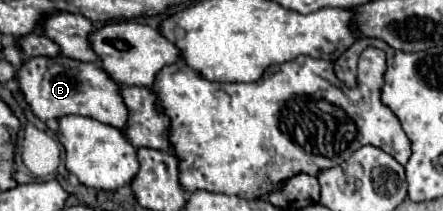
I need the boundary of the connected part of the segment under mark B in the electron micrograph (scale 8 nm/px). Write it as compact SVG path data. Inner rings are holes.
M64 55L58 57L30 57L16 71L18 89L32 113L46 119L58 119L64 115L84 115L116 129L126 127L128 111L120 97L120 87L108 77L108 73L96 63L82 63Z

